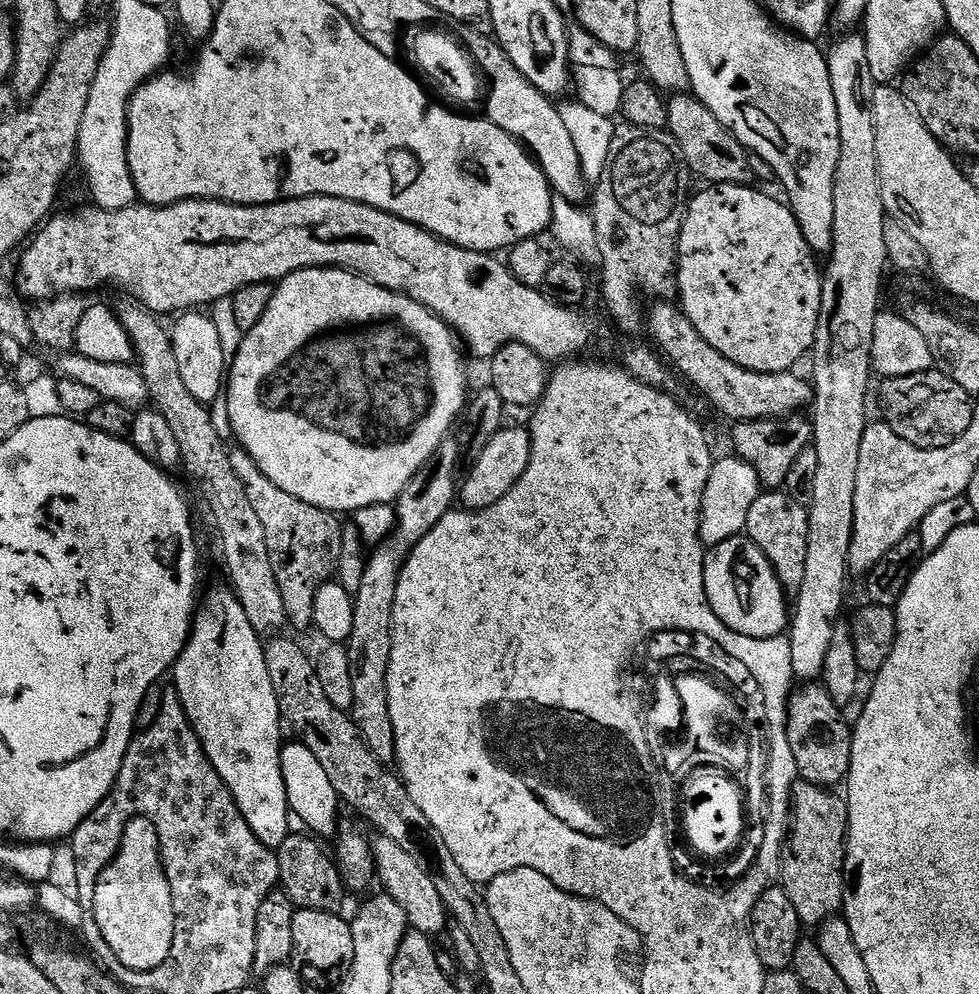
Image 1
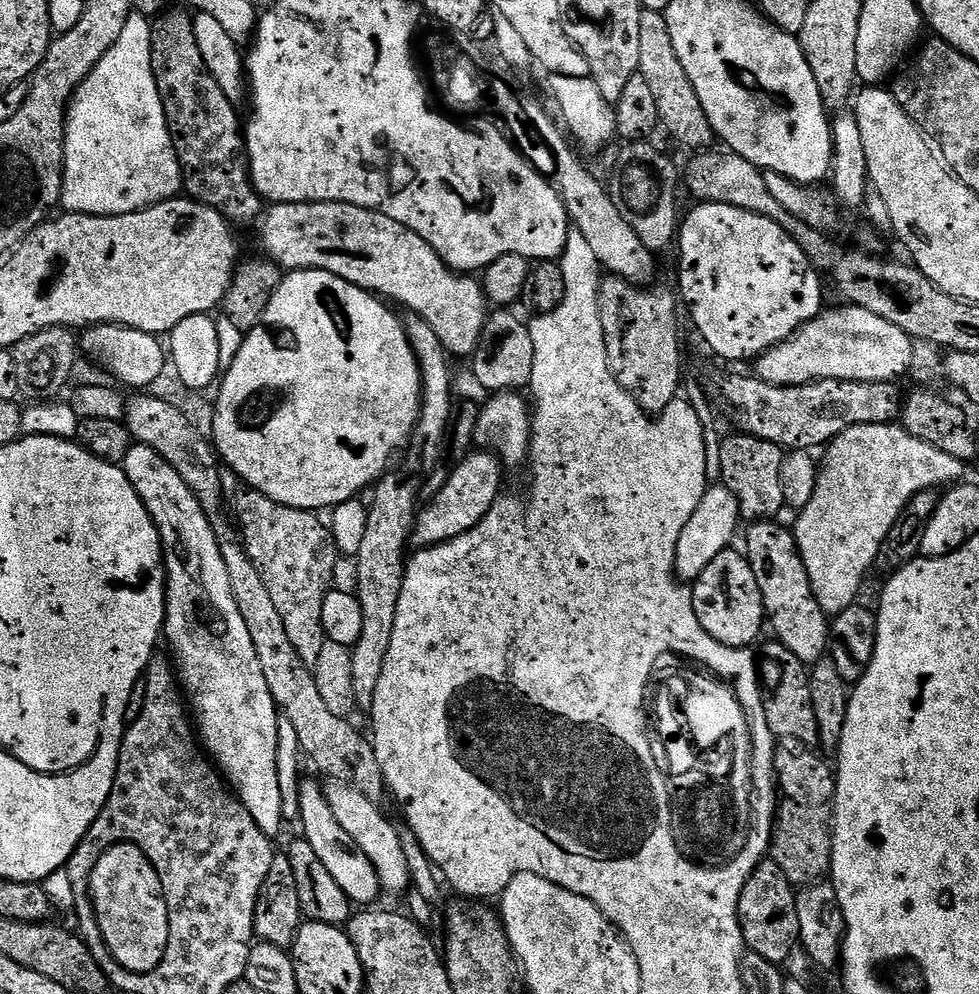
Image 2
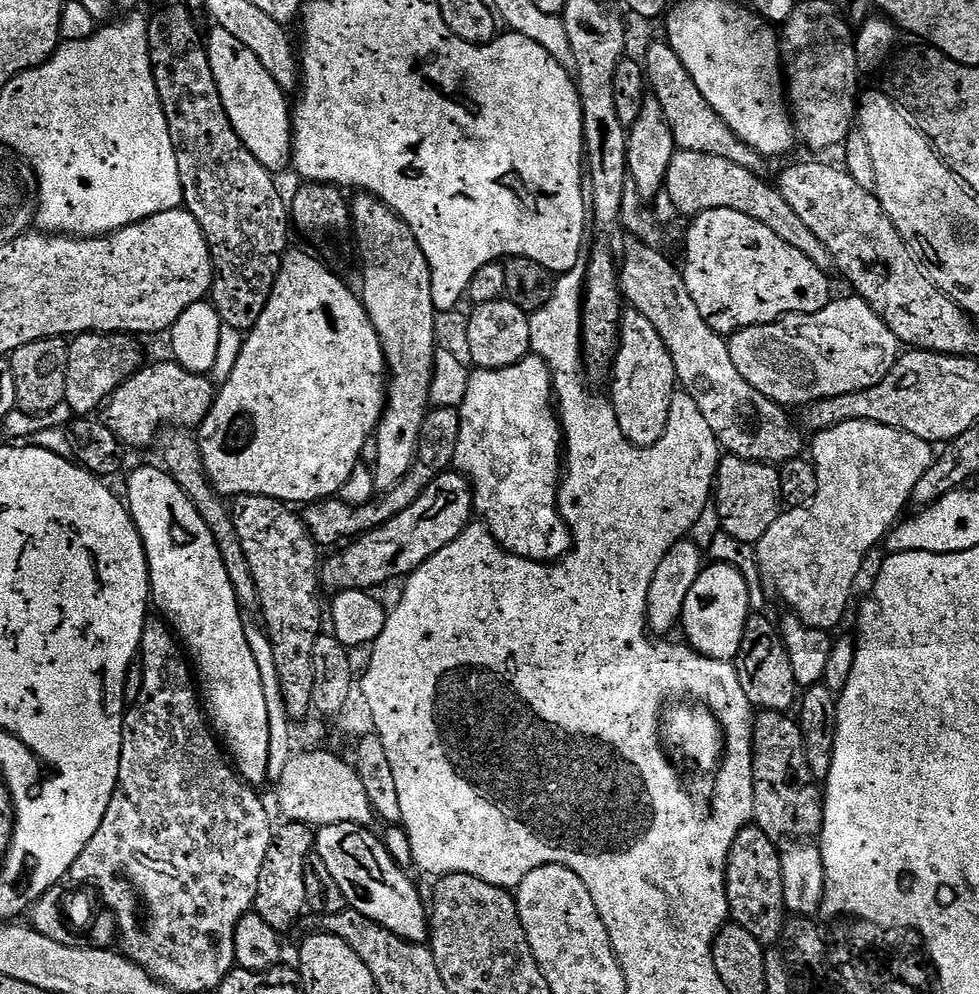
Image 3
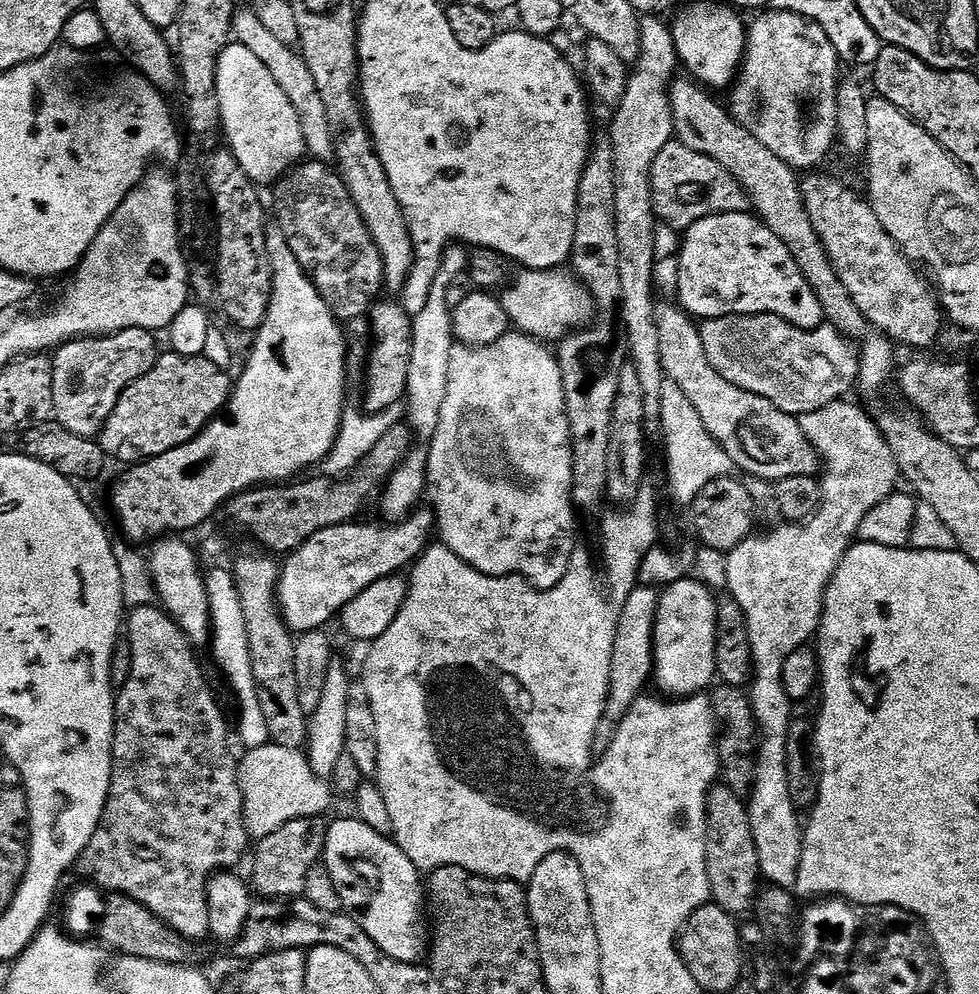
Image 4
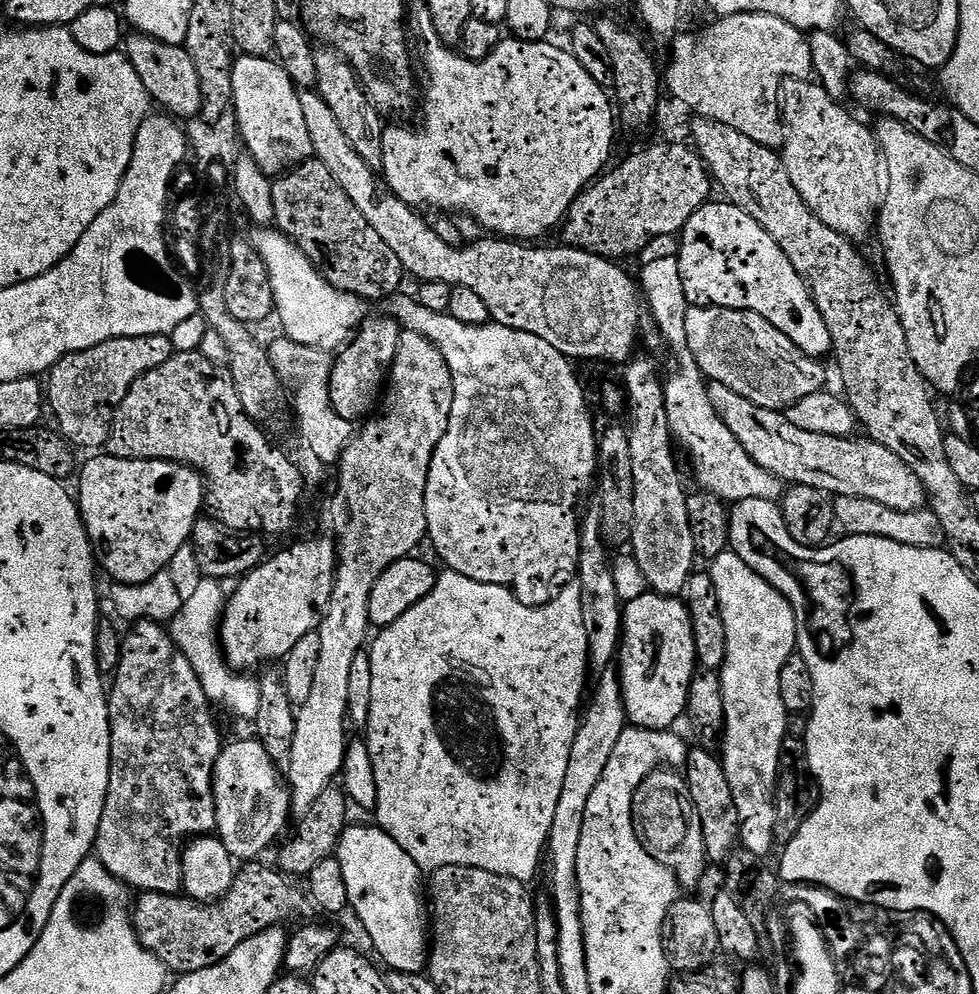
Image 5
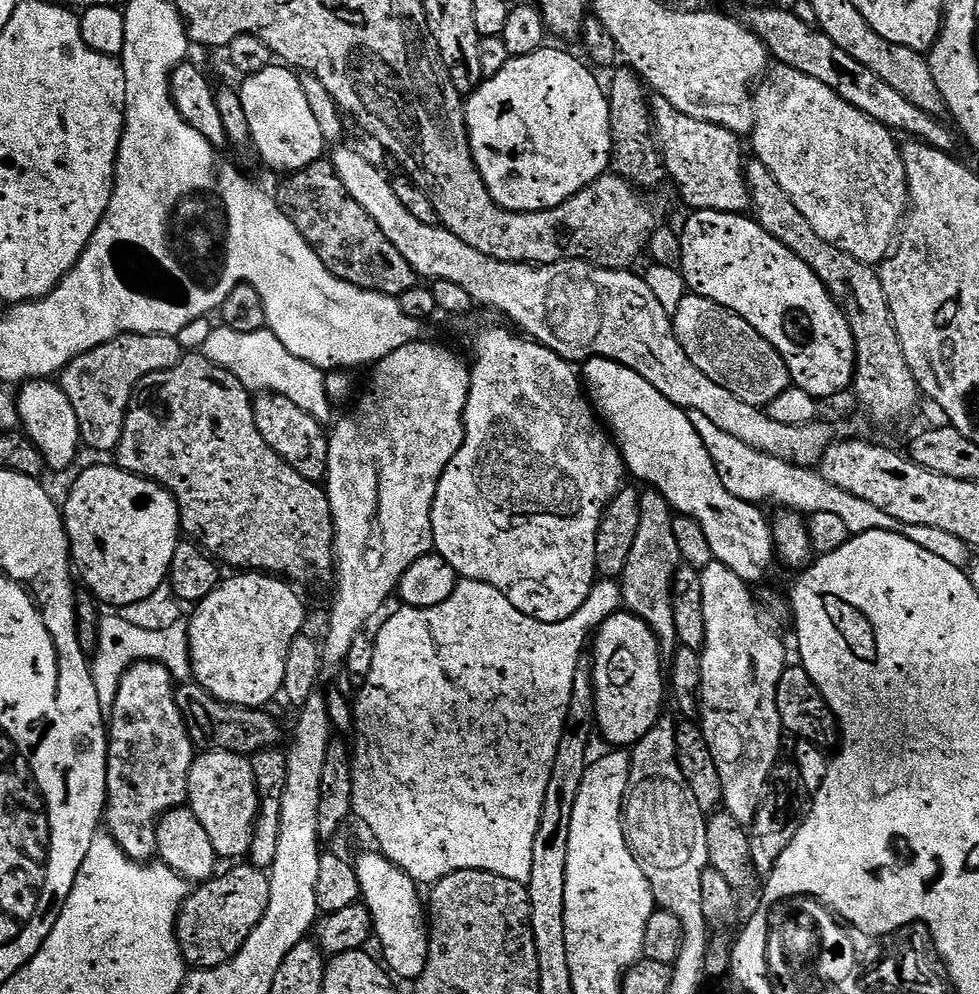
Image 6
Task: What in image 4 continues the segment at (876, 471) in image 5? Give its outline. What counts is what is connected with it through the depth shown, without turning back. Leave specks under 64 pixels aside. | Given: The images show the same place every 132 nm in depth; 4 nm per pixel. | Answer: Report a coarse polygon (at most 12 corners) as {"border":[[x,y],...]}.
{"border":[[661,303],[664,375],[733,465],[816,476],[799,419],[726,382],[700,324]]}

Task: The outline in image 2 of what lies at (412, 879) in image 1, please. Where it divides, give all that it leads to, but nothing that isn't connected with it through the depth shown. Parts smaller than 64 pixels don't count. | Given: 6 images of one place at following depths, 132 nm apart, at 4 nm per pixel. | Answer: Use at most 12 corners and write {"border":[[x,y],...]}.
{"border":[[349,784],[324,795],[385,893],[412,883],[397,825]]}

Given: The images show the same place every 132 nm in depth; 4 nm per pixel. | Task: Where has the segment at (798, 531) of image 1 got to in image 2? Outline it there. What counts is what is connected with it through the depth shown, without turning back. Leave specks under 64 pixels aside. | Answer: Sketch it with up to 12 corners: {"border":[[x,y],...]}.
{"border":[[747,525],[743,555],[767,627],[806,666],[825,659],[818,606],[791,527]]}

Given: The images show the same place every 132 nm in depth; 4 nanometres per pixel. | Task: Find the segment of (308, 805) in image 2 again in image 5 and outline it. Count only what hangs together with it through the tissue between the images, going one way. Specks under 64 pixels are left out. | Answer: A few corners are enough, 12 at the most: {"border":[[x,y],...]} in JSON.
{"border":[[379,826],[336,848],[375,950],[423,973],[430,924],[422,869]]}

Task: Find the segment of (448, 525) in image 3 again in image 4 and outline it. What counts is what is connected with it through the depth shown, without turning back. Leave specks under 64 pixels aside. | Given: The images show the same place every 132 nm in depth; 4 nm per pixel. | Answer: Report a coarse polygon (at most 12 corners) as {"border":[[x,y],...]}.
{"border":[[431,507],[385,526],[318,530],[280,570],[293,633],[323,629],[403,573],[437,531]]}

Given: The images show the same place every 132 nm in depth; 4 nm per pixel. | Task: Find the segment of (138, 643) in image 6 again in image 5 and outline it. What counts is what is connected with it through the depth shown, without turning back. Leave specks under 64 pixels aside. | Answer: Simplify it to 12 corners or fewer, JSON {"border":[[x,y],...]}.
{"border":[[204,578],[170,623],[213,705],[255,721],[260,686],[220,647],[226,588]]}

